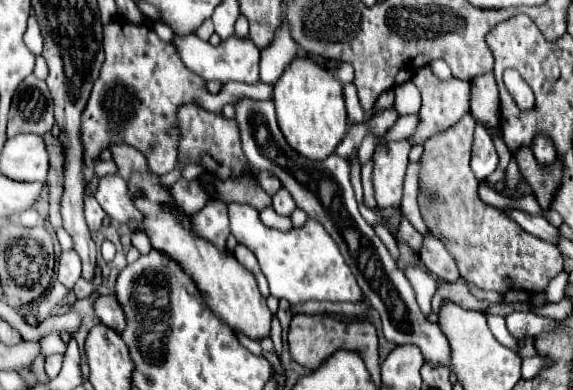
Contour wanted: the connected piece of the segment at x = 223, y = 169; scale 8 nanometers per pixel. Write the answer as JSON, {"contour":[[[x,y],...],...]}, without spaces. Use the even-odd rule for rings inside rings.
{"contour":[[[184,103],[176,111],[176,125],[180,131],[180,145],[178,145],[178,161],[200,165],[208,175],[226,181],[226,179],[244,179],[254,177],[258,183],[258,175],[250,167],[240,141],[240,129],[236,119],[226,119],[222,113],[210,113],[198,103]]]}

